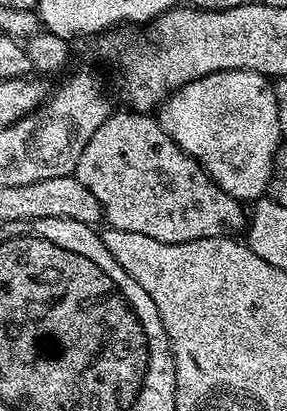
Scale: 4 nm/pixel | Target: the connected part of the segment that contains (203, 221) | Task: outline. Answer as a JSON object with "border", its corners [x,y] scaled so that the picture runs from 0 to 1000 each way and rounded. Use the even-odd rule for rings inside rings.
{"border":[[[397,268],[331,314],[261,418],[261,433],[345,489],[362,540],[418,562],[498,567],[585,591],[850,564],[861,513],[840,506],[843,487],[777,470],[530,277],[432,268]]]}

